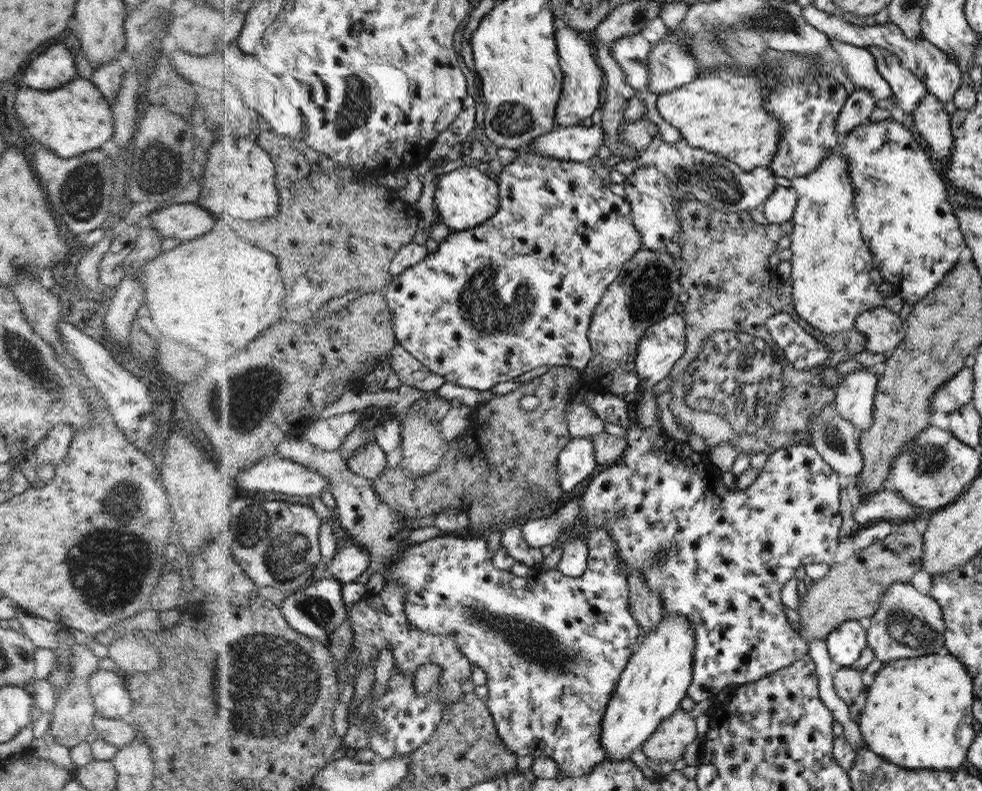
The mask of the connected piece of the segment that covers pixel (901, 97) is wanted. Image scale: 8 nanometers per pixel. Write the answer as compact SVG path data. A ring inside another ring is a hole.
M876 45L865 46L865 48L874 55L877 70L893 90L896 104L906 114L913 116L917 104L928 93L924 83L910 70L904 68L901 60L888 49Z

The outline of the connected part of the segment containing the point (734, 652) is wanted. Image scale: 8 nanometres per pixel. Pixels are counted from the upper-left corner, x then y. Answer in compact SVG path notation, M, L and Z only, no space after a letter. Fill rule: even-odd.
M674 313L663 320L660 323L653 325L651 329L648 329L644 334L643 339L639 342L638 356L635 360L635 371L640 377L640 384L638 388L642 389L642 396L636 402L634 414L636 414L636 420L633 425L630 425L627 429L627 447L623 450L622 456L611 466L606 468L603 472L600 472L598 476L594 476L586 486L586 491L580 496L576 496L573 500L566 502L562 505L554 514L550 515L545 519L534 519L522 522L521 531L525 541L533 547L541 548L542 546L548 546L548 544L555 544L556 540L562 536L562 532L566 532L572 524L578 524L578 522L584 522L588 524L590 530L602 529L607 530L608 534L612 534L613 540L617 544L617 554L623 562L623 568L627 570L628 575L633 571L638 571L643 574L643 580L653 590L659 592L661 598L661 604L663 605L663 612L667 612L669 616L684 616L691 621L691 627L695 632L695 654L694 654L694 668L695 677L692 680L691 688L688 690L687 698L692 699L694 703L699 703L704 700L713 700L716 698L718 693L722 691L728 685L740 686L752 684L752 682L759 681L762 678L772 675L773 673L779 672L781 669L787 669L787 666L792 665L794 662L800 660L805 654L808 653L810 648L805 638L792 630L792 626L788 623L786 618L786 610L784 610L784 604L780 600L780 592L782 592L782 586L788 582L791 578L794 578L794 572L798 568L804 568L806 564L818 564L818 562L829 563L834 554L836 554L836 548L838 548L838 534L840 534L840 526L842 526L842 516L840 516L840 487L841 482L838 482L838 472L834 468L830 468L823 455L819 454L819 451L808 444L790 445L781 449L776 449L772 454L767 455L766 464L759 472L755 484L752 484L748 489L739 489L734 491L733 487L726 486L722 480L720 480L720 474L722 472L716 472L717 468L714 468L712 460L710 460L709 454L697 453L694 451L687 442L679 439L669 437L668 434L662 429L660 423L660 409L656 405L657 396L652 391L652 388L664 380L671 370L675 368L675 364L680 360L680 357L686 351L687 348L687 336L686 327L687 322L684 322L685 318L680 313ZM663 552L661 559L657 562L657 565L650 562L650 558L653 558L655 554Z

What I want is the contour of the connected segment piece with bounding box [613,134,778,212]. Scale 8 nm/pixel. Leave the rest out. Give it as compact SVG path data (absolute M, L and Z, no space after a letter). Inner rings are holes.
M660 134L652 139L652 142L636 160L621 161L613 168L628 176L636 168L648 165L655 166L661 173L664 173L676 191L684 191L684 194L689 194L718 211L742 212L759 209L778 186L776 176L769 167L756 167L745 171L728 158L722 158L712 151L690 146L682 138L670 145L662 140Z

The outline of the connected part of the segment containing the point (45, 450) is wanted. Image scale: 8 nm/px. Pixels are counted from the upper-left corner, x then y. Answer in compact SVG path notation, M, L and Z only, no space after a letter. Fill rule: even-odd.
M66 423L53 426L35 446L34 451L37 462L42 462L42 464L60 464L69 451L73 432L73 428Z

